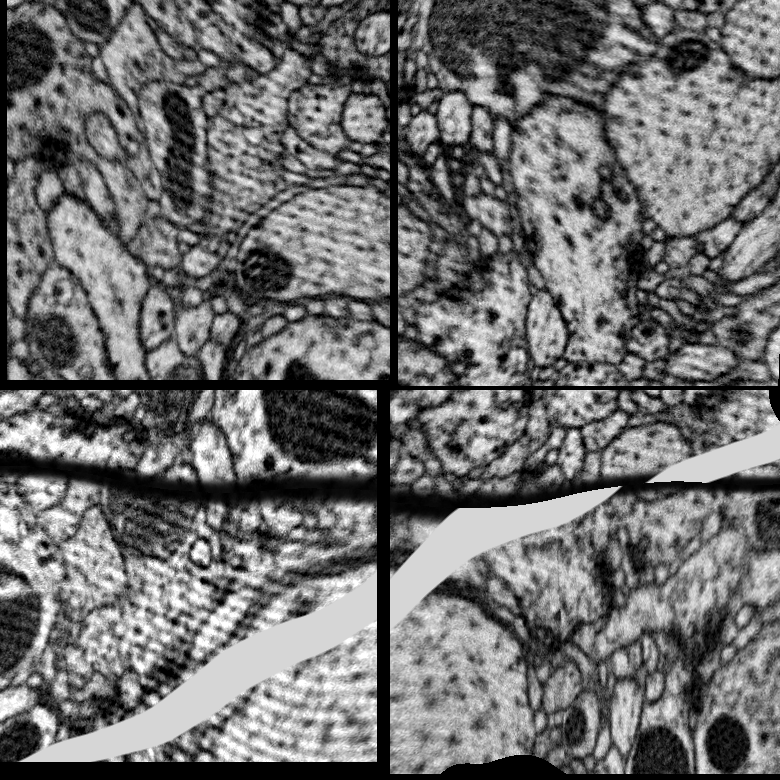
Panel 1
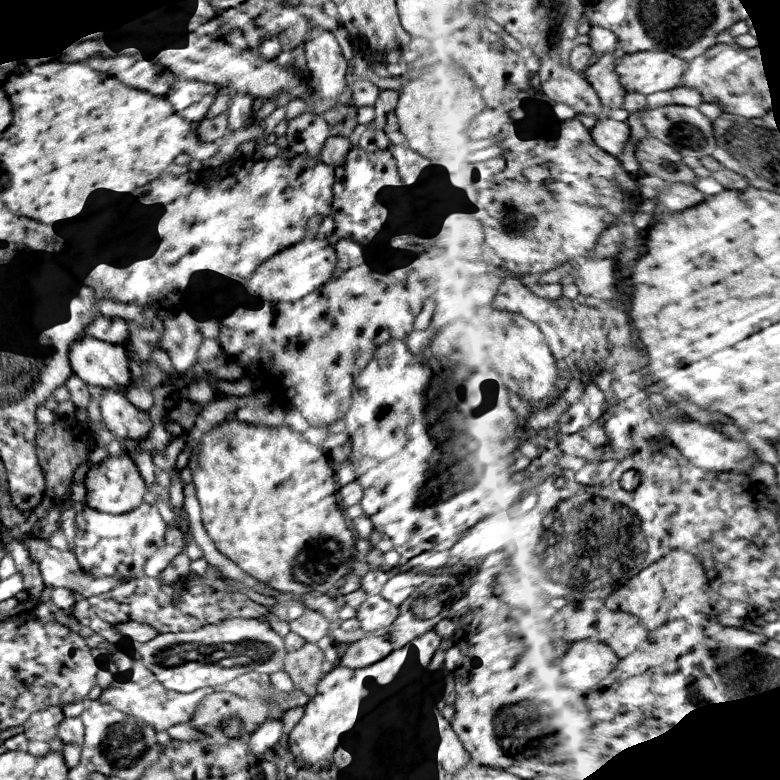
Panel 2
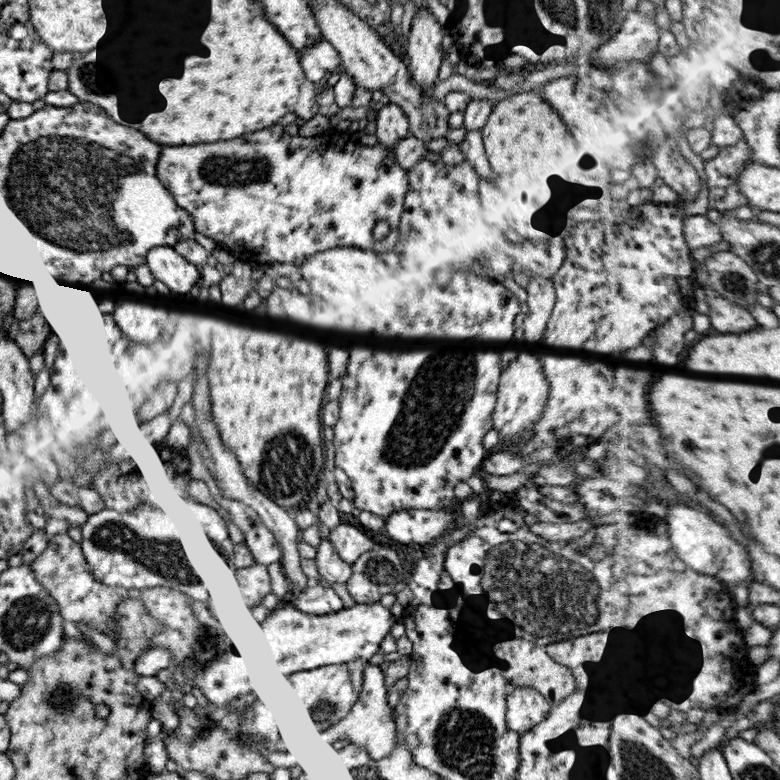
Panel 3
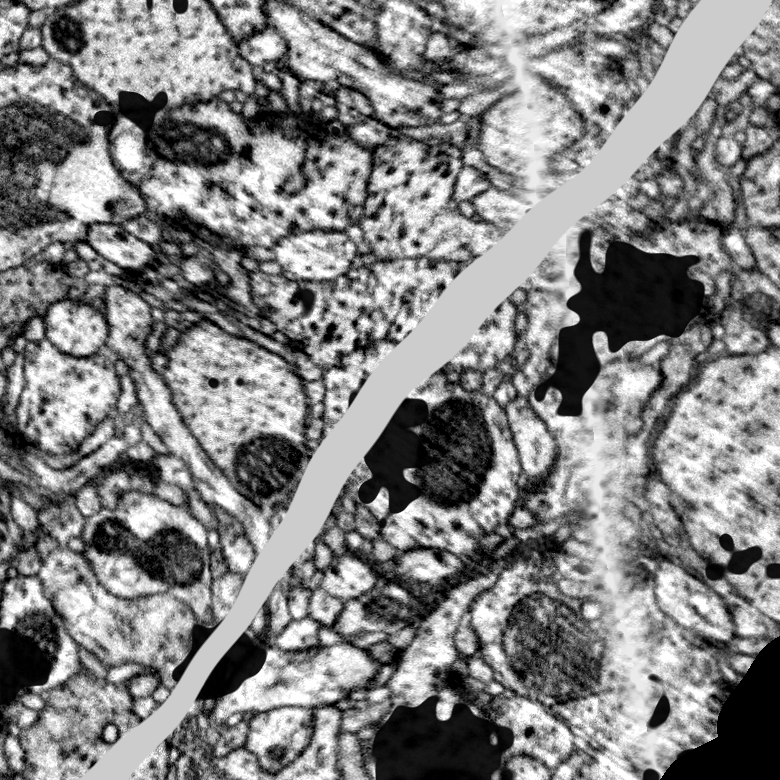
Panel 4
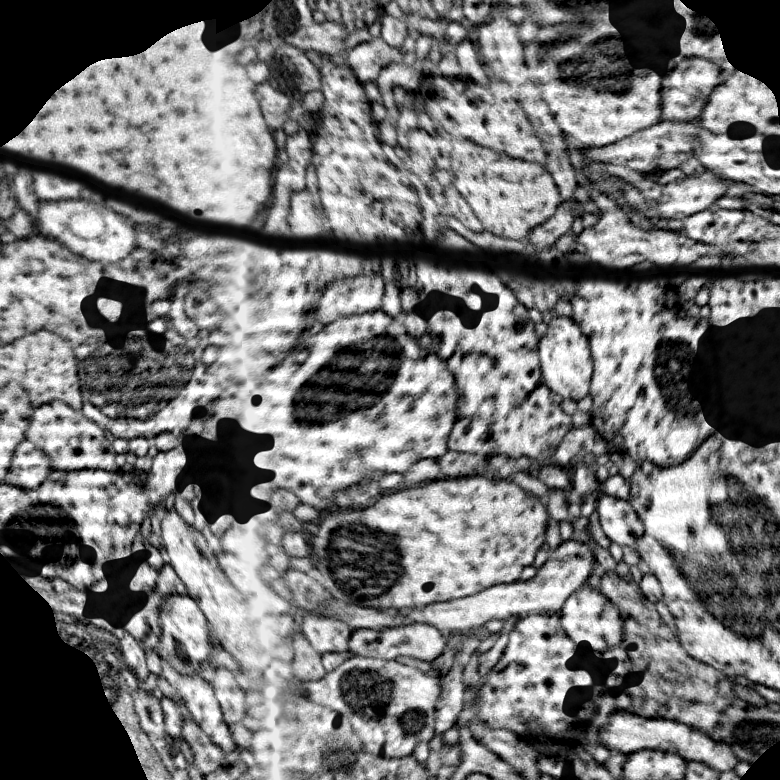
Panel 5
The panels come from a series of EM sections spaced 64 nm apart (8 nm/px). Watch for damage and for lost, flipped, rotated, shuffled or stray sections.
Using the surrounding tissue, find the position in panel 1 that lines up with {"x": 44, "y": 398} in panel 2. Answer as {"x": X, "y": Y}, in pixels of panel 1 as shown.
{"x": 429, "y": 63}

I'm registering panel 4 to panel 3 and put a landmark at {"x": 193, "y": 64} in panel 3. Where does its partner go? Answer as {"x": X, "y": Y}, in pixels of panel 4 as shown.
{"x": 146, "y": 30}

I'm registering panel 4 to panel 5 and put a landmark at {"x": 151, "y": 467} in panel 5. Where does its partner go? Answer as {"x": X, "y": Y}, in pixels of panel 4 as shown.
{"x": 449, "y": 665}

